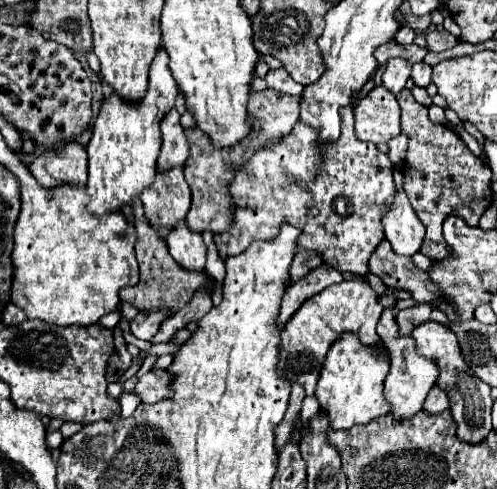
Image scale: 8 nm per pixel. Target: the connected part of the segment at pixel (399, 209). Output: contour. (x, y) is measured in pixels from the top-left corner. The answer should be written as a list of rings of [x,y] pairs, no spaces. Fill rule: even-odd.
[[[404,190],[396,192],[394,206],[382,220],[386,240],[400,256],[414,256],[424,240],[424,224],[412,210]]]

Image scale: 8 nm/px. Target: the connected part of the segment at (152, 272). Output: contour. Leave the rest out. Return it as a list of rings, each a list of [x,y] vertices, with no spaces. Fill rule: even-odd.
[[[136,198],[136,202],[132,202],[132,212],[134,212],[134,226],[136,226],[136,232],[138,232],[136,258],[140,262],[140,282],[136,286],[130,286],[130,288],[120,290],[120,298],[122,300],[130,302],[138,310],[148,310],[148,308],[156,308],[156,306],[168,306],[168,308],[180,310],[180,308],[184,308],[190,302],[190,298],[198,292],[198,288],[204,288],[208,284],[208,290],[214,292],[216,284],[214,284],[212,278],[206,276],[206,272],[196,274],[196,272],[184,270],[168,254],[168,246],[166,246],[164,238],[160,238],[156,234],[156,230],[152,230],[150,222],[146,220],[140,198]],[[182,292],[188,292],[188,294],[182,294]]]

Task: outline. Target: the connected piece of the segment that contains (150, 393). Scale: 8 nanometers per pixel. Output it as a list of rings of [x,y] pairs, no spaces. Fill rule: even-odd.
[[[150,370],[138,378],[134,392],[140,396],[142,404],[156,404],[164,398],[172,398],[172,374],[168,370]]]

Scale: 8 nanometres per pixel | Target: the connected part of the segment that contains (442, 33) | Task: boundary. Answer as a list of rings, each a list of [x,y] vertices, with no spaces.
[[[444,28],[430,32],[426,38],[428,38],[428,50],[430,52],[444,52],[444,50],[456,46],[456,42],[458,42],[458,38],[452,36],[450,32],[446,32]]]

